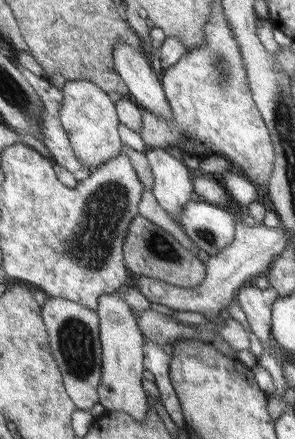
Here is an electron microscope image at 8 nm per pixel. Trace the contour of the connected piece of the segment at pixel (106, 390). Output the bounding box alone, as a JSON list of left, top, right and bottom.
[97,289,151,423]

